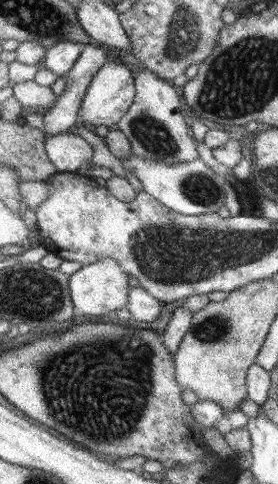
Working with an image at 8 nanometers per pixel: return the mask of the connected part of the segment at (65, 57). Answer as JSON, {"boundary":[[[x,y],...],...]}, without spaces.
{"boundary":[[[59,42],[48,48],[46,58],[43,63],[45,69],[51,70],[53,74],[57,74],[60,79],[66,78],[73,70],[77,60],[84,52],[86,44],[81,42]]]}

